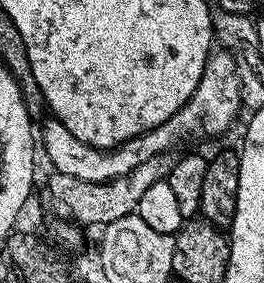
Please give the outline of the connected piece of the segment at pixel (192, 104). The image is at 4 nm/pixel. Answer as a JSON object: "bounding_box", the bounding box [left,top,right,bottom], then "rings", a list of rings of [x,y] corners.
{"bounding_box":[41,51,241,183],"rings":[[[222,51],[212,52],[207,58],[207,66],[201,75],[201,83],[197,91],[172,117],[165,123],[145,131],[128,141],[122,141],[113,149],[98,149],[92,145],[81,143],[65,123],[61,123],[56,117],[48,116],[42,122],[41,129],[41,153],[47,156],[47,161],[54,172],[61,175],[69,175],[73,179],[85,179],[85,183],[105,183],[117,179],[121,175],[129,175],[133,167],[141,167],[154,157],[162,157],[170,154],[174,145],[179,145],[189,137],[197,133],[204,133],[207,137],[215,137],[223,133],[235,121],[235,116],[241,113],[239,100],[239,88],[241,79],[237,75],[237,63],[233,55]]]}

